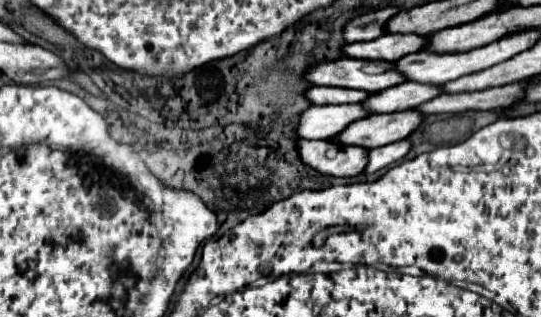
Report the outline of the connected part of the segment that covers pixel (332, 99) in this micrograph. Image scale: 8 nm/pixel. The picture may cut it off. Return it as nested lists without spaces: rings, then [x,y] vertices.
[[[312,87],[308,89],[306,95],[316,105],[340,105],[340,103],[362,103],[366,101],[368,93],[338,87]]]

